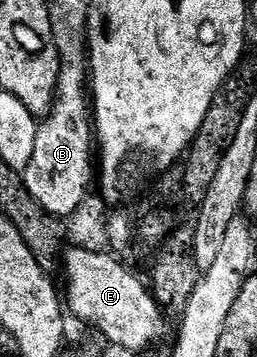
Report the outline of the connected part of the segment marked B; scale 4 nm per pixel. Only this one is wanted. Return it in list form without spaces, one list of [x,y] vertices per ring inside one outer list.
[[[59,34],[55,37],[55,45],[59,51],[59,81],[55,101],[50,113],[42,117],[37,134],[37,146],[33,146],[33,158],[21,175],[29,194],[37,198],[37,202],[49,215],[68,218],[81,206],[82,200],[89,196],[92,191],[91,184],[93,188],[93,104],[89,99],[89,53],[86,35]]]

